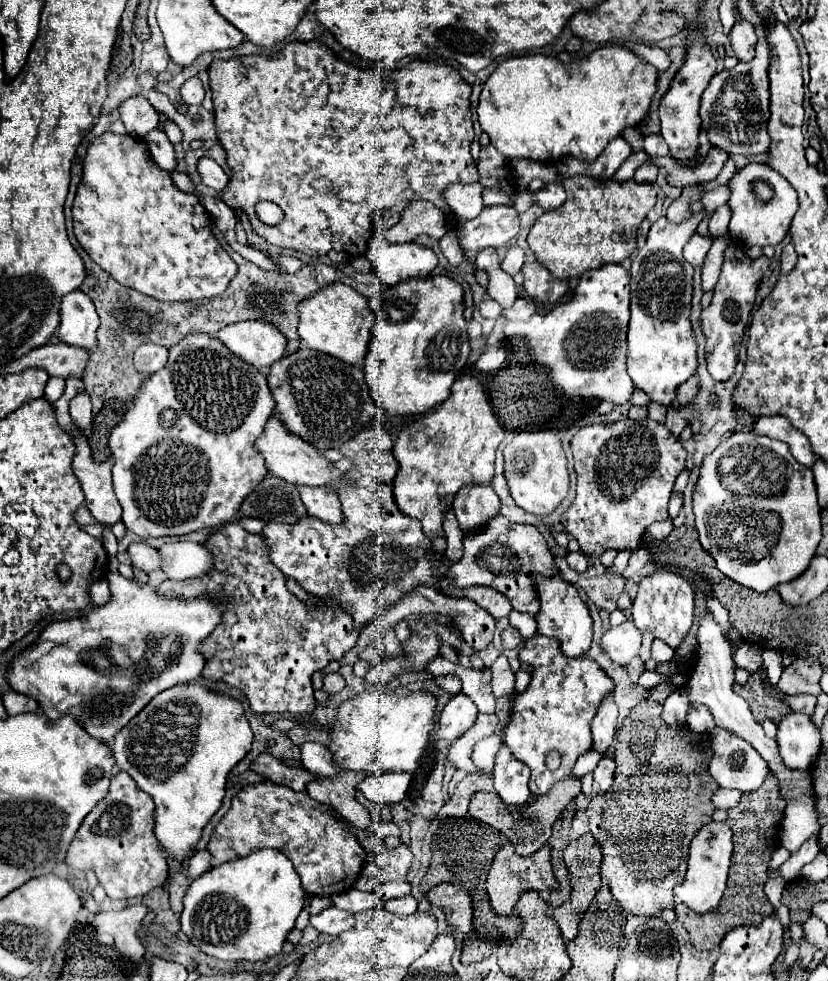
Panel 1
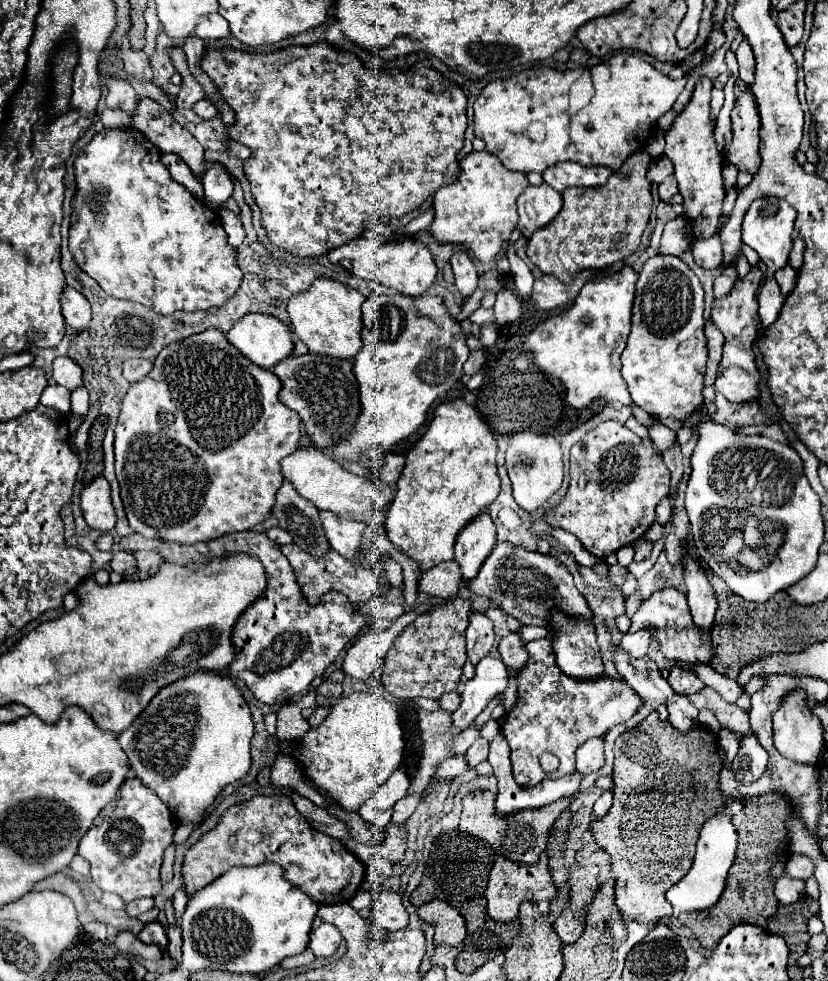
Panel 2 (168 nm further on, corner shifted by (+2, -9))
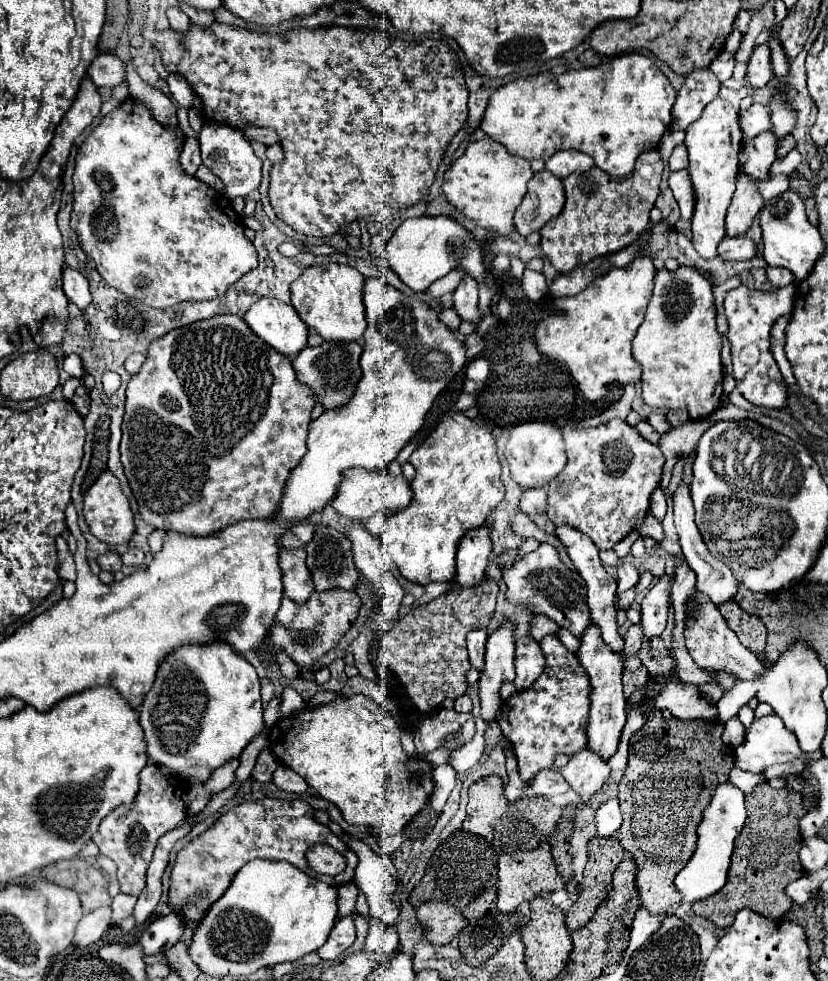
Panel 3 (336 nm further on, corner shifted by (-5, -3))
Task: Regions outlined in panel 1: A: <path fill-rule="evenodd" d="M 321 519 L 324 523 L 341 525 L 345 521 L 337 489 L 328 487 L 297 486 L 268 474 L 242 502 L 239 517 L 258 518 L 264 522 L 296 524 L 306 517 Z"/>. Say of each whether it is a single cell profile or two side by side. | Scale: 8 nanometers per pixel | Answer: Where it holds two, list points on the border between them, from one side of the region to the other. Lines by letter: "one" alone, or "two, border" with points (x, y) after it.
A: two, border (298, 486), (299, 498), (309, 515)

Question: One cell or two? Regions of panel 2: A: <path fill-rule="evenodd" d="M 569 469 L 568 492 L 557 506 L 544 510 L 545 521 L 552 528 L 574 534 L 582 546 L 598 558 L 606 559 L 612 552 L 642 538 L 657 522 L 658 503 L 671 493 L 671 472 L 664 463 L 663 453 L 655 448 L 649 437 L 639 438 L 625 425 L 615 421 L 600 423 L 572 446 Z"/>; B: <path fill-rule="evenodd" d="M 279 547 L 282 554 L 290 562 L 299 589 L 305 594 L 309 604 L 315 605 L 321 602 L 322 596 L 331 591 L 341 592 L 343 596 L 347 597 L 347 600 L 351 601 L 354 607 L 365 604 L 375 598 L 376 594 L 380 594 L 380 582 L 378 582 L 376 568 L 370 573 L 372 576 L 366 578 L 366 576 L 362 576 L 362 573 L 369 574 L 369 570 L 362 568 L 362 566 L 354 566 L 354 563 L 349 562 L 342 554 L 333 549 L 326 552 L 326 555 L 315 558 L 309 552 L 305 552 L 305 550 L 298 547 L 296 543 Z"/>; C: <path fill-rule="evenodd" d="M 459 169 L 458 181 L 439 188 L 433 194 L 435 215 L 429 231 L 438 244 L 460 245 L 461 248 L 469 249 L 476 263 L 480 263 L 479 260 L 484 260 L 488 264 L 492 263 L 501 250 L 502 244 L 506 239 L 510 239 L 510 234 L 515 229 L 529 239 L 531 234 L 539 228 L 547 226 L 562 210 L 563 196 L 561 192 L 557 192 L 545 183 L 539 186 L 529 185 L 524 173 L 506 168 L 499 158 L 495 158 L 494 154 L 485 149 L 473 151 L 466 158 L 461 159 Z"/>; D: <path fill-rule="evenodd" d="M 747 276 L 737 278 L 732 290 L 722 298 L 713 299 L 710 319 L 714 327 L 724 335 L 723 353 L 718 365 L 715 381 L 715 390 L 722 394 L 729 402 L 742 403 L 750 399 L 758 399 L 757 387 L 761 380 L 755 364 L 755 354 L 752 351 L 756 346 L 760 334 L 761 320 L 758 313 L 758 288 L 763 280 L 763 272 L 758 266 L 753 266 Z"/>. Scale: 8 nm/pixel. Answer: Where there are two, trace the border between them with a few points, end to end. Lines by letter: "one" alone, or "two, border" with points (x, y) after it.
A: one
B: one
C: two, border (528, 184), (516, 199), (517, 228)
D: one

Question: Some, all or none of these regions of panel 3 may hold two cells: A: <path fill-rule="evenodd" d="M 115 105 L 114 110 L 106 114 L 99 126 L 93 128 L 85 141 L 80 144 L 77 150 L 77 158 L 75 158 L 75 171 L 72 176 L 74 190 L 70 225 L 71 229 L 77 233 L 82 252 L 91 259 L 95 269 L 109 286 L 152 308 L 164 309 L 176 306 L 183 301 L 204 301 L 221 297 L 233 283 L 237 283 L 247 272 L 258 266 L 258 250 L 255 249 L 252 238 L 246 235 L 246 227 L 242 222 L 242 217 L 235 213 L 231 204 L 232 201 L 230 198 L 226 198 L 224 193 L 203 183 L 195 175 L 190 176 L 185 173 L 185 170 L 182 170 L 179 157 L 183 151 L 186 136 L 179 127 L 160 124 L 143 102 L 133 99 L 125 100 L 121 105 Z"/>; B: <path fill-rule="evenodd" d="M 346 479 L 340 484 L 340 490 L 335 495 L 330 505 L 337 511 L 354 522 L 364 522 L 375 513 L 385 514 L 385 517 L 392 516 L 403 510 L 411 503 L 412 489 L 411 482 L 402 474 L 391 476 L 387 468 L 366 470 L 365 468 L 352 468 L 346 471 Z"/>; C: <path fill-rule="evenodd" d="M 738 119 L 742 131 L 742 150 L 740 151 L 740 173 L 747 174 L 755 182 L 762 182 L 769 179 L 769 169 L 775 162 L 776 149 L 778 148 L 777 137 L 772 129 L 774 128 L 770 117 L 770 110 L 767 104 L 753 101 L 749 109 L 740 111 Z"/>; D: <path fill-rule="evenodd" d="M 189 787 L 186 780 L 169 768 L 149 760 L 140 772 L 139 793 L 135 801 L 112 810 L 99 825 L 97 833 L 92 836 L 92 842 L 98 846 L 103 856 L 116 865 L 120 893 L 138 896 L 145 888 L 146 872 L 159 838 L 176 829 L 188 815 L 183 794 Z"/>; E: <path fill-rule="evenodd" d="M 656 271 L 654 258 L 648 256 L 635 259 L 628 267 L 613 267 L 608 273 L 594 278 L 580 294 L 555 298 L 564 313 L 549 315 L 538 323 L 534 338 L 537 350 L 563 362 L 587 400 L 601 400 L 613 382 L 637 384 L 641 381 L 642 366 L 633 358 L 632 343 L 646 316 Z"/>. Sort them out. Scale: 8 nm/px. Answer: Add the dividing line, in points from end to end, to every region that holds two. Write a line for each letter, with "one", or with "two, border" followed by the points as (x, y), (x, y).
A: one
B: one
C: two, border (771, 131), (762, 131), (754, 137), (743, 140)
D: one
E: one

